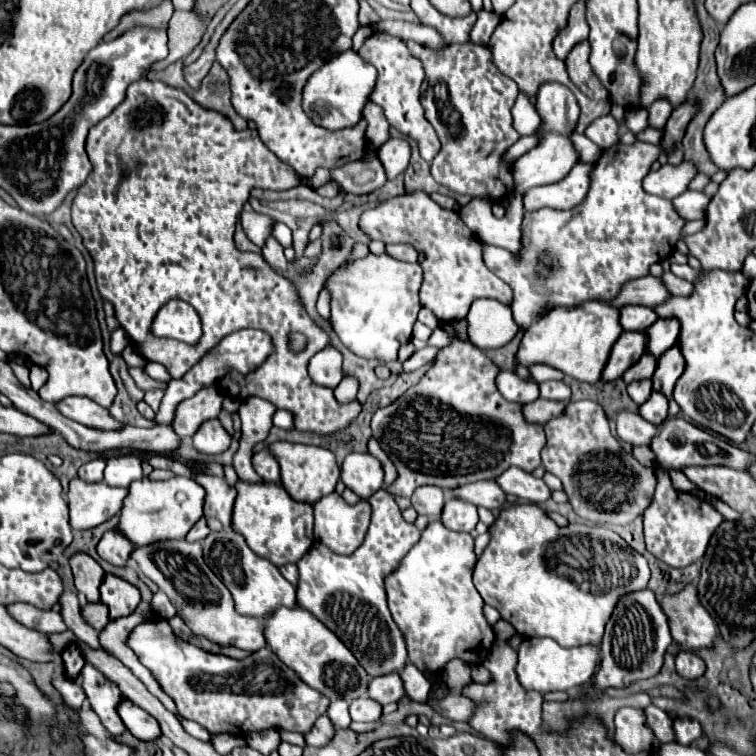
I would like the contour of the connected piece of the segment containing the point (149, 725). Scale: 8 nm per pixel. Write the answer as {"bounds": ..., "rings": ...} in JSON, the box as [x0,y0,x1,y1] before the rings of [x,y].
{"bounds":[118,700,162,740],"rings":[[[130,700],[122,702],[118,708],[120,718],[124,720],[126,728],[138,738],[138,740],[158,740],[162,736],[160,726],[156,722],[156,718],[152,718],[148,712],[144,712],[142,708],[134,706]]]}

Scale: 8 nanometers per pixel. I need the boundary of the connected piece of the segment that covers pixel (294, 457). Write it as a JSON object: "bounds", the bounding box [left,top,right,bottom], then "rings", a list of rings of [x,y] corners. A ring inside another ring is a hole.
{"bounds":[270,442,340,504],"rings":[[[276,442],[270,446],[272,454],[276,456],[282,472],[282,486],[288,494],[298,502],[314,504],[318,498],[334,492],[336,482],[340,478],[340,468],[336,464],[336,456],[322,446],[310,444],[292,444],[292,442]]]}

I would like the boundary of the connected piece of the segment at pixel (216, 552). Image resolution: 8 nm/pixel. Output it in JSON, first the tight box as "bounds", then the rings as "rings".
{"bounds":[202,528,296,618],"rings":[[[232,528],[210,532],[202,540],[202,550],[204,550],[204,562],[210,562],[212,568],[218,570],[220,580],[230,590],[236,602],[236,610],[240,614],[254,616],[254,618],[266,618],[278,606],[286,606],[286,608],[296,606],[296,588],[288,580],[284,580],[284,576],[272,562],[256,556],[248,548],[244,536],[234,532]]]}

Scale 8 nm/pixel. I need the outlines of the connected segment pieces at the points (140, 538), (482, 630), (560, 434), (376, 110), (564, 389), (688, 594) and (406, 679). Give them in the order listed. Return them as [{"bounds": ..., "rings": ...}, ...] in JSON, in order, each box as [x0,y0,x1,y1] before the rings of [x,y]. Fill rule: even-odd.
[{"bounds":[118,476,204,546],"rings":[[[174,476],[164,482],[152,482],[148,478],[142,478],[132,482],[128,490],[130,492],[124,500],[118,530],[122,530],[136,546],[146,546],[160,540],[180,540],[204,514],[204,488],[184,476]],[[182,494],[186,496],[186,500],[178,498]]]},{"bounds":[386,522,494,672],"rings":[[[430,522],[420,542],[402,560],[402,566],[386,578],[388,606],[404,632],[408,662],[420,670],[440,672],[452,658],[480,664],[488,656],[494,632],[482,614],[484,602],[472,584],[474,564],[474,540],[470,534],[450,532],[442,522]]]},{"bounds":[542,402,656,526],"rings":[[[570,402],[560,418],[544,424],[544,430],[548,442],[542,450],[542,464],[562,480],[568,502],[580,518],[596,524],[626,526],[650,506],[656,472],[624,452],[620,440],[612,436],[608,418],[598,402]]]},{"bounds":[362,102,390,148],"rings":[[[366,102],[362,116],[368,120],[368,128],[366,128],[368,144],[374,148],[380,148],[390,138],[390,124],[384,118],[382,108],[374,102]]]},{"bounds":[540,380,570,400],"rings":[[[548,380],[540,384],[540,396],[552,400],[570,400],[570,386],[562,380]]]},{"bounds":[660,586,718,650],"rings":[[[686,586],[680,594],[664,594],[660,600],[668,620],[674,642],[684,650],[696,650],[712,646],[718,630],[712,616],[698,600],[696,586]]]},{"bounds":[400,664,432,702],"rings":[[[406,664],[404,670],[400,672],[400,678],[404,682],[404,688],[408,692],[408,696],[412,696],[412,700],[422,702],[422,698],[428,698],[432,684],[426,680],[426,676],[412,664]]]}]

